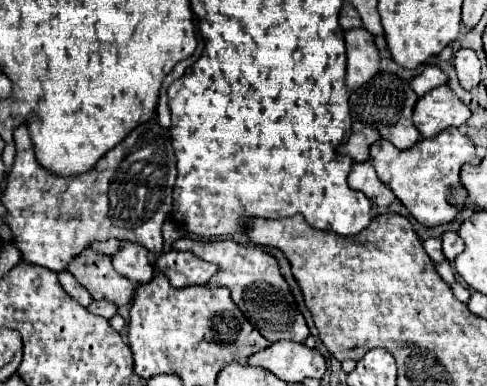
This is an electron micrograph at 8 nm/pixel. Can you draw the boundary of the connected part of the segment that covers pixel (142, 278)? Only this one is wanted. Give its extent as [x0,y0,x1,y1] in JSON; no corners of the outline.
[112,240,154,284]

